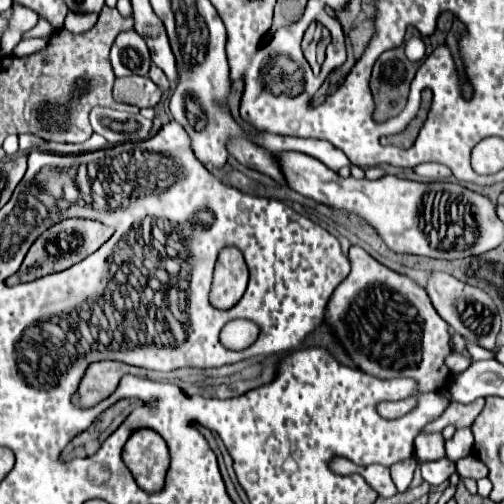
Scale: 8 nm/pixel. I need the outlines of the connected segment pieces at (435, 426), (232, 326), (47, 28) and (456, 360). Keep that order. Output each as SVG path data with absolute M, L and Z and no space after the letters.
M476 399L470 405L452 403L452 405L448 405L448 409L436 421L428 423L426 429L422 429L420 433L440 433L446 425L454 425L456 429L470 427L474 423L474 419L480 415L482 407L484 407L484 399Z
M234 319L224 325L224 329L220 333L220 343L226 349L240 351L240 349L250 347L256 341L258 333L260 333L260 329L250 319Z
M40 17L38 22L39 23L33 29L23 35L23 38L44 37L53 31L50 23L44 18Z
M452 351L452 353L446 357L446 367L448 367L452 373L462 373L470 363L472 363L472 361L470 361L466 355L458 353L458 351Z

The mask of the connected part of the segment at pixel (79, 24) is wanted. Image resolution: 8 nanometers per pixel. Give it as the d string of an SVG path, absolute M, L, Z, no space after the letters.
M68 11L66 21L64 21L64 29L68 29L70 33L84 33L88 29L92 29L98 21L96 13L72 13Z

